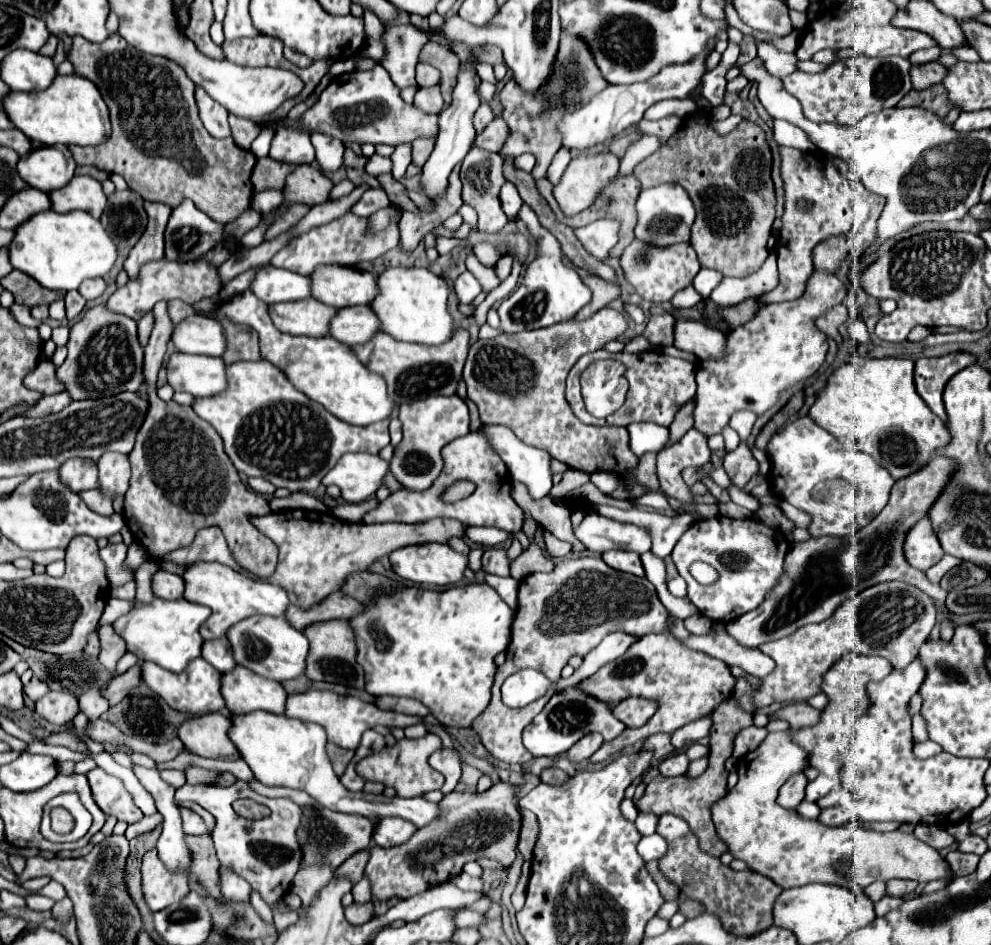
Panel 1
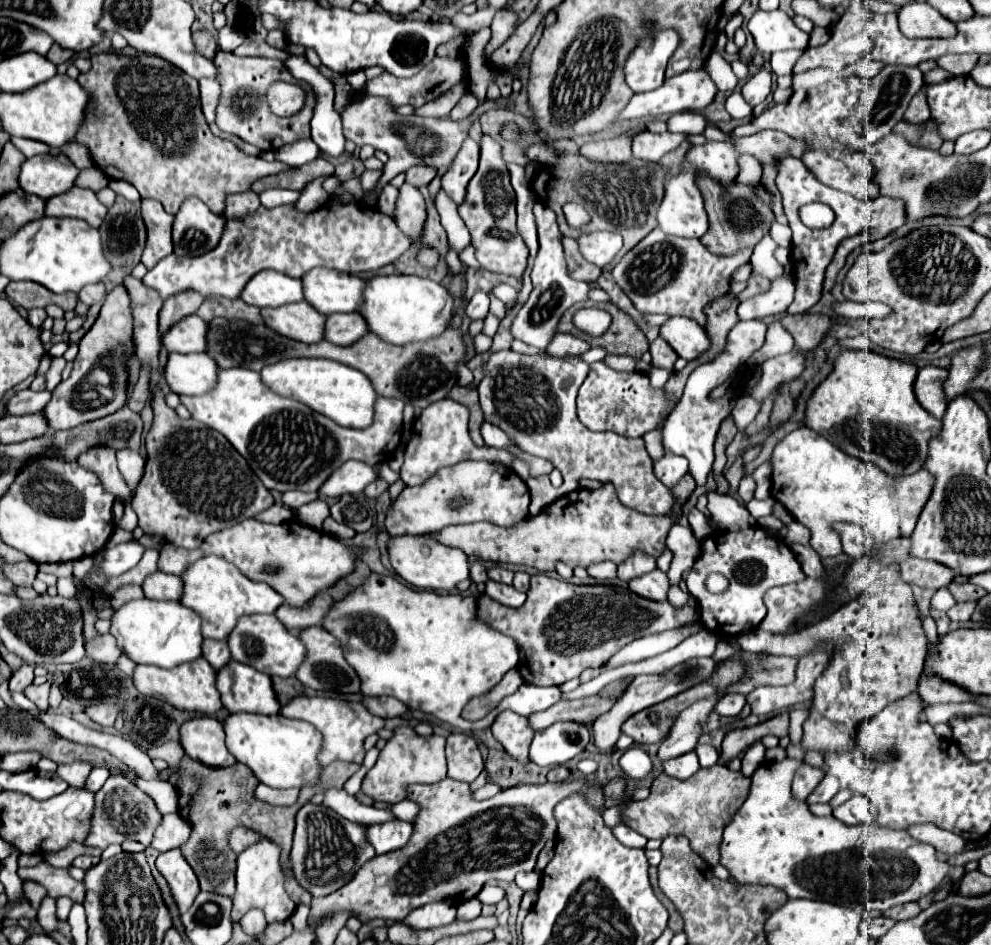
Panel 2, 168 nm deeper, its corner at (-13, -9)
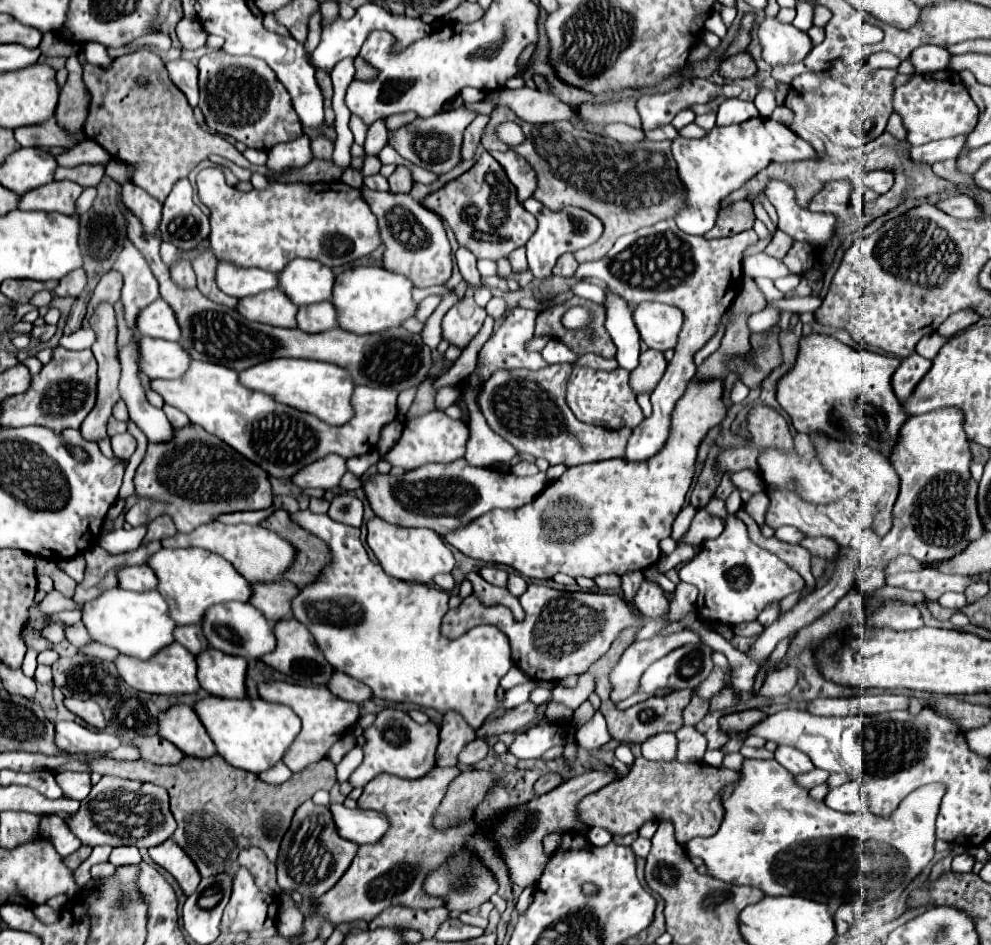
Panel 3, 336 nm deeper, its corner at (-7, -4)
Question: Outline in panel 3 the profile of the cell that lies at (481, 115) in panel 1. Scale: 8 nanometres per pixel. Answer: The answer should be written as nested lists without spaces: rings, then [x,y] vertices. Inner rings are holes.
[[[485,153],[467,173],[449,181],[443,189],[423,201],[427,209],[447,219],[457,243],[467,247],[477,259],[507,259],[509,253],[525,245],[537,229],[537,219],[517,201],[515,187],[497,165],[499,163]]]

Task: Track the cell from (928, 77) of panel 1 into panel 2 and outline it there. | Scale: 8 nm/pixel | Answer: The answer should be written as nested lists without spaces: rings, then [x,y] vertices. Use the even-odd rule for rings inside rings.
[[[919,92],[917,96],[913,96],[909,108],[905,110],[905,116],[903,116],[905,122],[909,124],[923,124],[929,120],[929,106],[925,102],[925,94]]]

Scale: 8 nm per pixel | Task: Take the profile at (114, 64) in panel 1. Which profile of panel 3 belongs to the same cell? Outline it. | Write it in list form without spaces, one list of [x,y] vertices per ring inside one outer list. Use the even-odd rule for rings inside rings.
[[[149,49],[113,59],[111,67],[83,65],[83,83],[91,93],[89,115],[83,125],[83,133],[97,141],[113,159],[133,167],[131,181],[151,193],[157,201],[165,201],[171,187],[187,177],[203,159],[209,155],[221,155],[245,169],[261,175],[271,175],[281,183],[317,183],[317,181],[339,181],[343,169],[331,161],[313,159],[305,167],[275,173],[267,165],[251,165],[227,139],[203,131],[195,119],[193,109],[187,103],[183,91],[171,81],[161,57]]]

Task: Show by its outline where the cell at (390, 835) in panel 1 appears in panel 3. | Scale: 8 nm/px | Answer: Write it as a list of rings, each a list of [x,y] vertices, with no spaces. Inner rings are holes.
[[[331,805],[335,825],[343,839],[351,839],[357,845],[377,843],[389,829],[389,819],[381,811],[371,809],[347,809],[345,805]]]

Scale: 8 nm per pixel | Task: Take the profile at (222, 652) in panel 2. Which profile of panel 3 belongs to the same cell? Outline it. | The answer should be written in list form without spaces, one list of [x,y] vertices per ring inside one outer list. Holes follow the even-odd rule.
[[[179,625],[175,629],[175,639],[183,647],[187,647],[193,655],[199,655],[199,653],[203,653],[203,651],[207,651],[211,647],[209,641],[205,639],[201,627],[183,627],[183,625]]]

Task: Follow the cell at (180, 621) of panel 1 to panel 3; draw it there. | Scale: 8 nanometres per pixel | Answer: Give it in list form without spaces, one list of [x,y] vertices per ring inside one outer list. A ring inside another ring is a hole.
[[[115,587],[115,591],[105,591],[99,599],[87,601],[83,607],[83,625],[93,641],[115,647],[119,653],[137,659],[151,659],[161,649],[175,643],[173,631],[177,627],[171,619],[169,605],[159,591],[131,593],[121,587]]]

